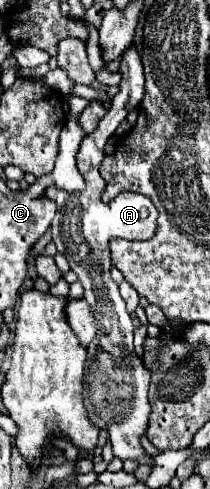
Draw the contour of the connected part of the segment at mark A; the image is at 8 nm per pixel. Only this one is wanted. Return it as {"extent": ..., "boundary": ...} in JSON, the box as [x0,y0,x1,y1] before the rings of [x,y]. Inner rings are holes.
{"extent":[45,44,157,468],"boundary":[[[131,44],[127,46],[127,50],[123,52],[121,56],[121,84],[119,84],[119,92],[113,96],[111,100],[111,108],[107,110],[107,114],[103,116],[103,120],[99,122],[97,130],[93,134],[87,134],[81,142],[81,148],[77,152],[77,168],[85,180],[85,190],[83,192],[75,192],[75,194],[69,194],[69,192],[63,192],[59,188],[53,188],[49,186],[45,190],[45,198],[53,200],[57,204],[57,214],[51,222],[51,234],[53,234],[53,242],[57,246],[57,250],[67,258],[71,270],[77,274],[79,282],[83,284],[83,290],[85,290],[85,300],[89,302],[91,306],[91,312],[93,316],[97,318],[97,338],[93,338],[93,342],[89,344],[87,348],[87,360],[85,360],[85,386],[83,386],[83,402],[85,402],[85,408],[87,408],[87,414],[89,414],[89,420],[99,426],[101,430],[107,430],[109,434],[109,440],[111,440],[111,446],[113,446],[113,454],[119,458],[119,460],[133,460],[135,464],[147,464],[153,468],[153,458],[145,452],[145,448],[141,446],[141,436],[145,434],[147,430],[147,422],[149,422],[149,414],[151,414],[151,404],[147,400],[147,388],[149,388],[149,378],[151,378],[151,372],[145,368],[143,360],[135,356],[135,350],[133,350],[133,322],[131,322],[131,316],[129,312],[125,310],[125,302],[119,294],[119,286],[113,282],[109,270],[111,270],[111,258],[109,258],[109,240],[111,238],[141,238],[141,240],[149,240],[153,234],[155,234],[155,224],[157,224],[157,208],[153,206],[153,202],[149,198],[145,198],[143,194],[135,194],[135,192],[123,192],[119,196],[115,196],[111,202],[101,202],[101,192],[105,190],[105,180],[101,178],[99,174],[99,164],[101,160],[105,158],[105,144],[107,140],[113,136],[115,128],[127,118],[127,112],[129,110],[135,110],[143,98],[143,84],[145,84],[145,78],[143,78],[143,64],[141,64],[141,58],[139,58],[139,52],[137,48]]]}

